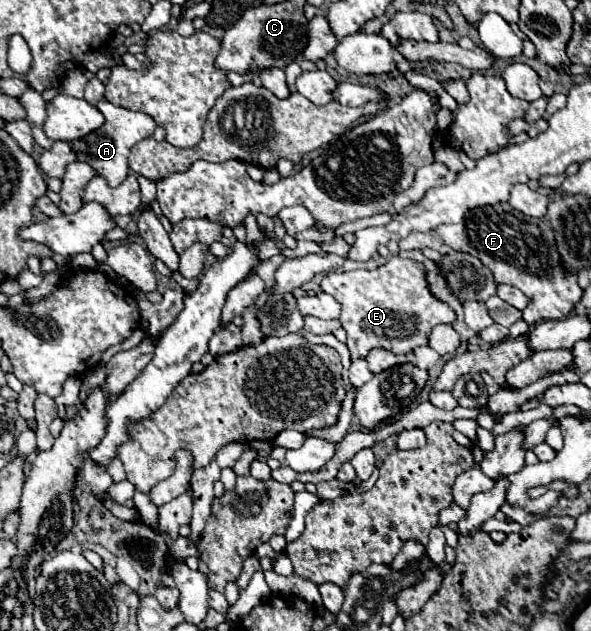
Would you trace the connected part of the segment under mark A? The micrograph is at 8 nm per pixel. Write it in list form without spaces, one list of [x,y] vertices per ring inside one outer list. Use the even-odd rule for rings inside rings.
[[[101,100],[97,104],[97,108],[103,110],[105,124],[99,130],[87,134],[85,138],[79,138],[79,140],[71,142],[71,148],[75,150],[79,162],[89,164],[95,170],[95,174],[103,176],[107,180],[107,184],[115,188],[129,174],[127,156],[129,156],[131,146],[135,146],[143,138],[153,136],[153,130],[155,130],[157,124],[155,124],[155,120],[151,116],[147,116],[143,112],[133,112],[133,110],[127,110],[127,108],[121,108],[121,106],[113,106],[111,102],[105,102],[105,100]]]

